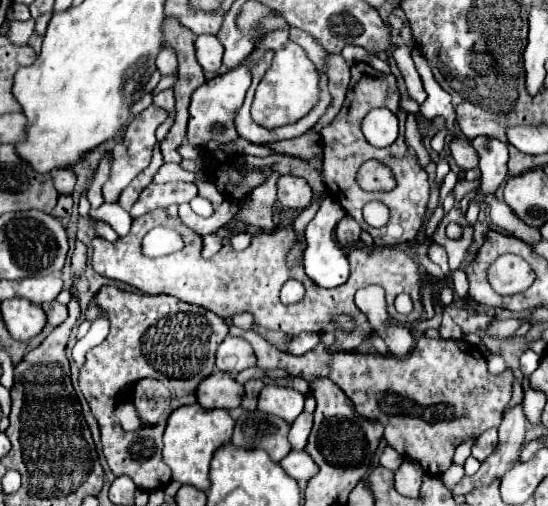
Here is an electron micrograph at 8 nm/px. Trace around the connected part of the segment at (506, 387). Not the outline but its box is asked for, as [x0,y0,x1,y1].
[229,326,513,476]

